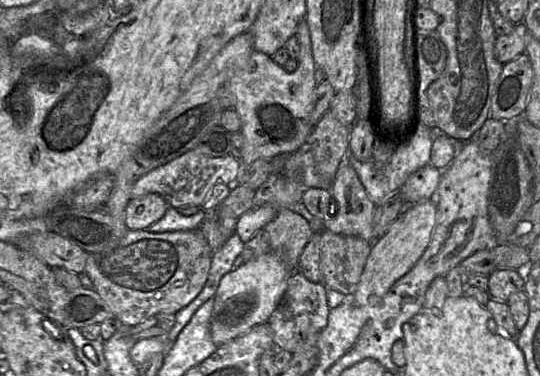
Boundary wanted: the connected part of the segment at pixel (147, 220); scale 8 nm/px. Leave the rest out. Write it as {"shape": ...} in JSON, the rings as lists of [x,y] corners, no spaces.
{"shape":[[[156,193],[132,198],[125,210],[126,227],[129,230],[146,230],[164,216],[168,207],[168,203]]]}

